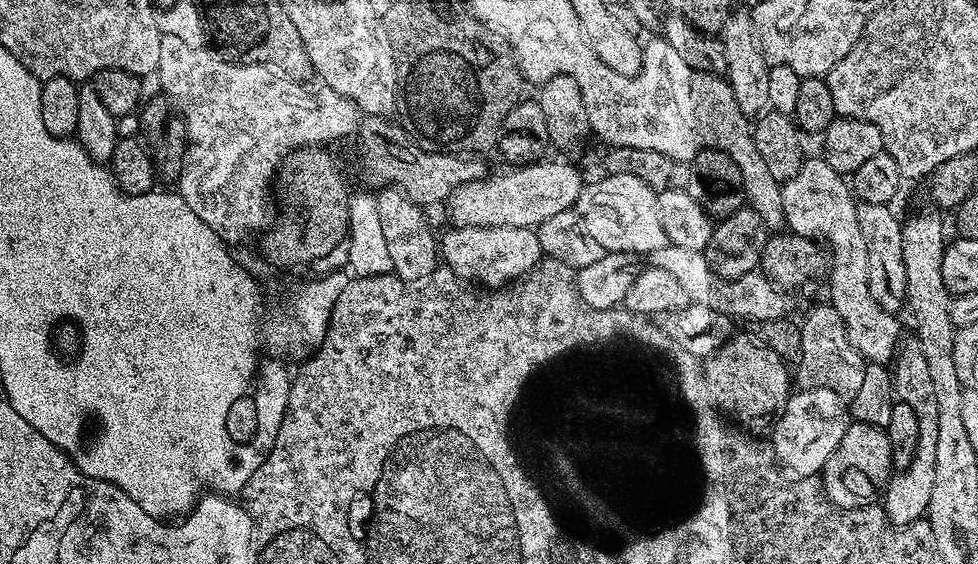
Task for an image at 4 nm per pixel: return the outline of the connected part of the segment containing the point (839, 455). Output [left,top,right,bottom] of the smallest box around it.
[820,421,893,509]

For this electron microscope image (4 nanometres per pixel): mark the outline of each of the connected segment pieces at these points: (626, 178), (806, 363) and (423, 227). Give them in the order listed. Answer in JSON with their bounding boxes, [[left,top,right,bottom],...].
[[574,174,668,256],[798,302,866,398],[375,186,438,280]]

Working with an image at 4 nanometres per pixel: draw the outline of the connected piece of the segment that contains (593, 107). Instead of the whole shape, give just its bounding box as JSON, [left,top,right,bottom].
[527,38,785,229]

